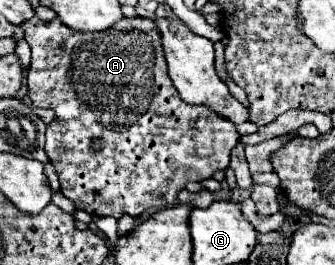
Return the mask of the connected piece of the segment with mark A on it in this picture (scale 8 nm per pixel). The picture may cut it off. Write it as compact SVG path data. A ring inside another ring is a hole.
M32 17L30 21L26 21L22 25L24 29L24 39L32 49L32 63L28 69L28 97L32 99L34 107L40 109L52 109L54 121L46 127L46 155L50 159L50 163L54 165L58 179L60 179L60 191L64 197L68 197L70 201L74 201L74 205L90 215L98 215L98 217L114 217L120 219L122 215L130 215L130 217L140 217L144 211L148 209L164 209L164 207L172 207L176 203L176 195L178 191L182 191L186 187L188 181L204 181L208 177L212 177L214 171L218 169L226 169L230 163L230 151L232 147L236 147L238 143L238 133L234 123L218 117L216 113L212 113L208 107L198 107L198 105L188 105L180 99L180 95L176 93L176 87L172 85L170 77L168 77L168 69L166 69L166 59L164 59L164 51L160 45L160 31L156 29L156 23L152 19L144 19L144 17L124 17L122 21L118 21L116 25L100 31L100 33L76 33L74 29L68 29L58 17L52 21L42 21L38 17ZM94 139L102 139L104 147L94 151L92 141Z

